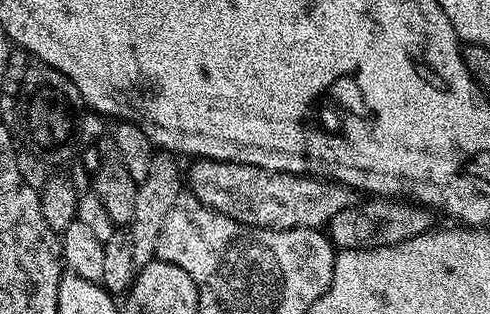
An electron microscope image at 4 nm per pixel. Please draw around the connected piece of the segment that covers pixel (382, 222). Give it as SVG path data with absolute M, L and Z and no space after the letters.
M367 198L359 200L351 208L345 208L329 221L327 233L336 249L368 250L373 247L390 246L391 244L412 242L424 237L424 234L433 224L434 213L428 207L418 206L414 202L396 199Z

